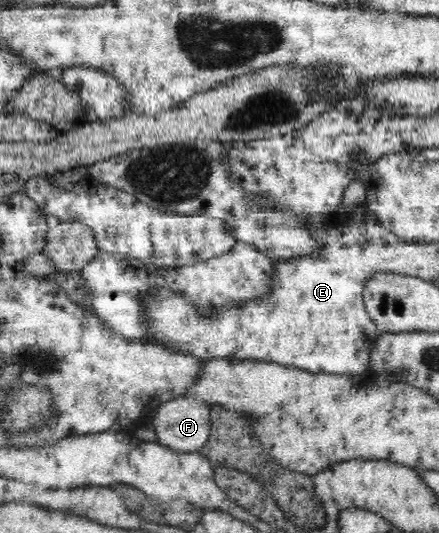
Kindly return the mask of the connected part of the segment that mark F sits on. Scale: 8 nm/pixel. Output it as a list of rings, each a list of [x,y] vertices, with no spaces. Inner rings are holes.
[[[184,395],[158,406],[150,415],[150,422],[155,428],[157,442],[163,446],[181,452],[199,451],[210,435],[210,405]]]

